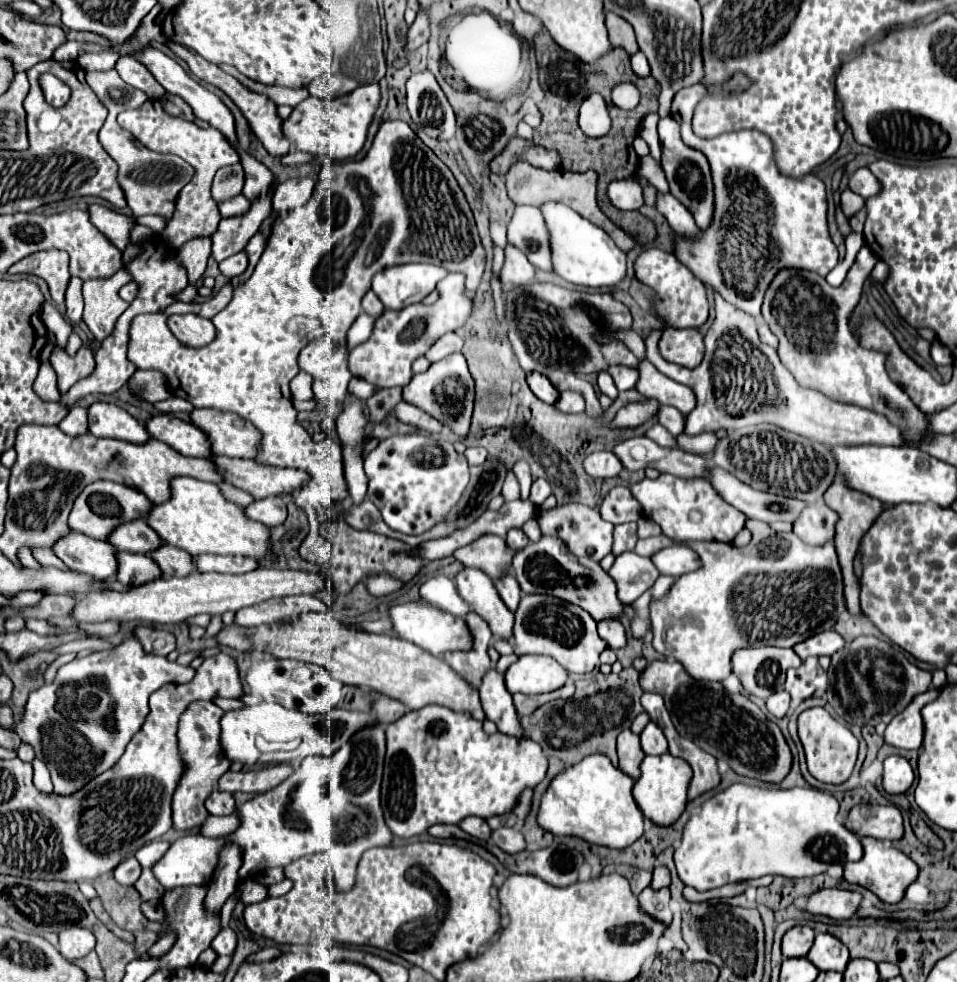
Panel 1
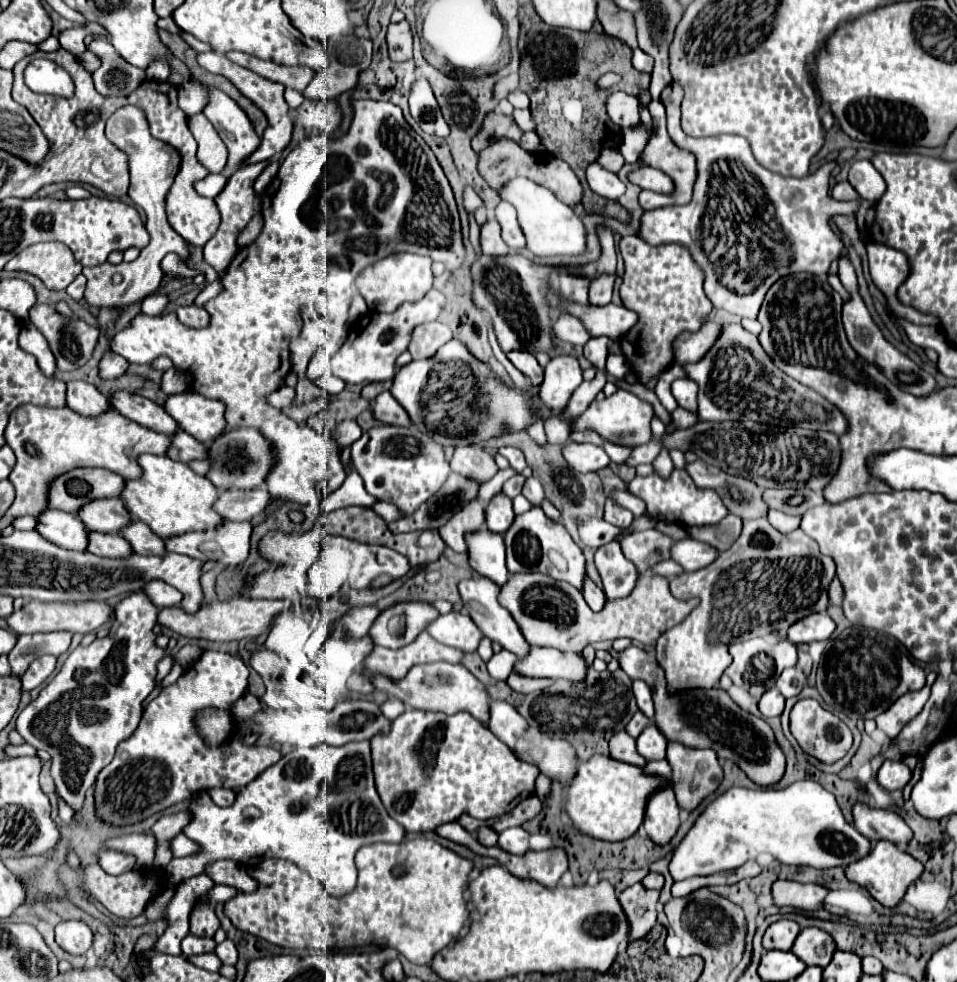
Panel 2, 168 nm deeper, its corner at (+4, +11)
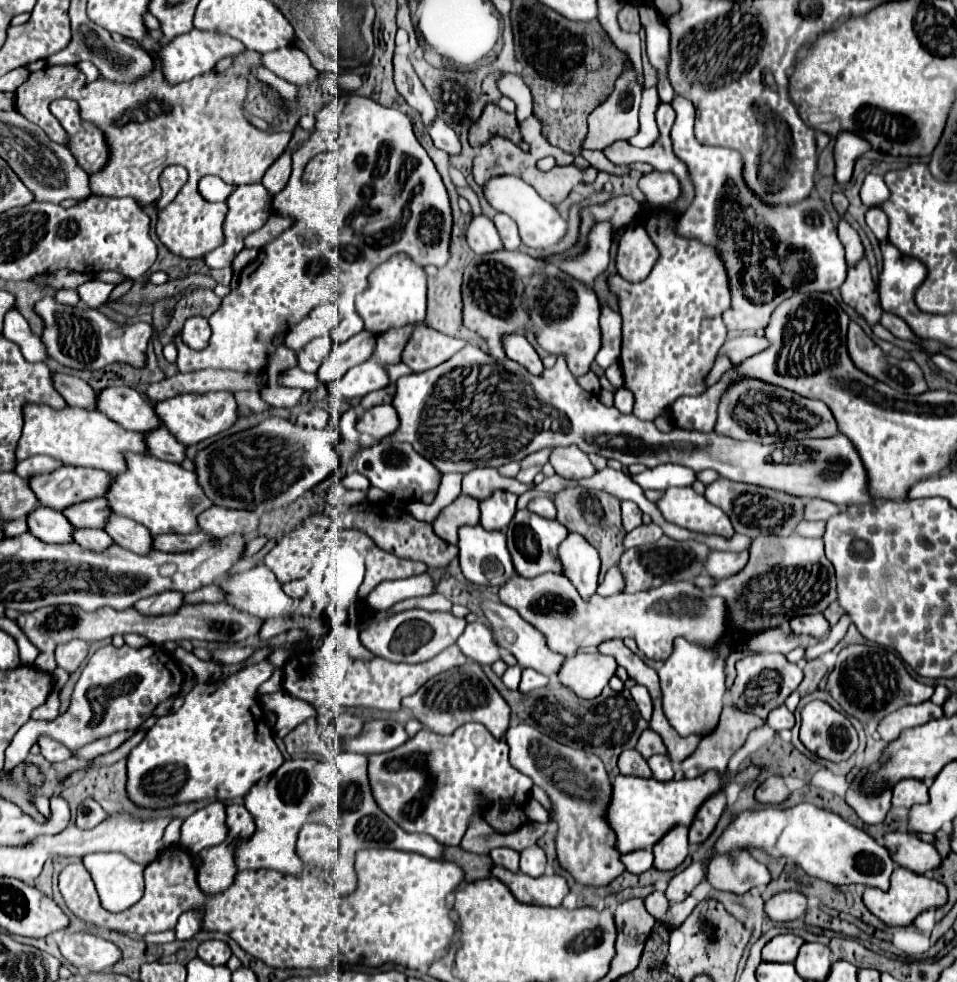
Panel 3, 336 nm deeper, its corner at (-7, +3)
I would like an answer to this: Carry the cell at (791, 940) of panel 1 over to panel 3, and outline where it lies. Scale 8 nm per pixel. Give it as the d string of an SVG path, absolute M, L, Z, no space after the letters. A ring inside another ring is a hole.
M780 934L764 946L762 960L766 960L766 962L794 962L802 944L804 944L804 940L796 934Z

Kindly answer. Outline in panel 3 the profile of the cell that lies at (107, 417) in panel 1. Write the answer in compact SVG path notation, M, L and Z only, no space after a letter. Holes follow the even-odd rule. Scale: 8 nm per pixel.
M54 374L54 384L56 390L64 396L68 406L78 406L78 408L96 408L96 390L92 390L84 380L68 374Z

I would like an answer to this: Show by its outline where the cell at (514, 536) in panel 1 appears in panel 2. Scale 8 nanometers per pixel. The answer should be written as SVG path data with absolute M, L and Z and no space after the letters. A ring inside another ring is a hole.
M495 494L487 508L485 508L485 524L491 532L497 532L497 534L503 534L511 524L513 524L513 508L511 508L511 500L505 500L505 496Z

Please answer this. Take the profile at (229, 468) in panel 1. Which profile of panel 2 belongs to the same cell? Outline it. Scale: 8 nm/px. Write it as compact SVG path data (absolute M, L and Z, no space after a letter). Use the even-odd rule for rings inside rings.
M179 430L171 436L169 452L165 452L165 456L173 458L173 460L181 460L181 462L189 462L195 458L207 458L205 446L183 430Z

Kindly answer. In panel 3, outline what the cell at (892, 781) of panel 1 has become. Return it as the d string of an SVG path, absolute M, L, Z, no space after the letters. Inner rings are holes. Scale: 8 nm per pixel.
M900 780L892 788L892 806L912 808L914 804L924 804L928 800L928 786L922 780Z

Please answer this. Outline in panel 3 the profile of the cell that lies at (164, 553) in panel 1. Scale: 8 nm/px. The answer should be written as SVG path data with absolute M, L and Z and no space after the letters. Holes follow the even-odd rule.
M112 514L112 520L108 522L108 528L104 528L104 530L112 536L112 540L118 546L128 548L130 552L150 554L154 550L152 534L148 532L148 528L144 528L142 524L136 524L134 520Z

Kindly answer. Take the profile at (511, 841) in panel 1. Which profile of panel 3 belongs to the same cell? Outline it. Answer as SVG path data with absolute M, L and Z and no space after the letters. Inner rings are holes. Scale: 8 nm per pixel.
M534 844L520 852L520 872L536 878L544 874L544 868L546 868L546 854L540 846Z

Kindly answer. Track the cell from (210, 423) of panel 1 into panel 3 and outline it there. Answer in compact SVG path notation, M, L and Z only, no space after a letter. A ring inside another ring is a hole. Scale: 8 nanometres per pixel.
M206 392L206 394L180 394L176 398L156 402L156 414L162 424L172 430L172 434L186 446L198 444L206 438L212 438L224 430L228 430L236 422L236 400L232 392Z

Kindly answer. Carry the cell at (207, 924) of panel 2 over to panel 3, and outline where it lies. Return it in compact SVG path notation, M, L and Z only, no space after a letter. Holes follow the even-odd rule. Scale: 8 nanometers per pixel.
M206 940L198 946L198 956L208 964L226 964L230 954L232 952L224 940Z

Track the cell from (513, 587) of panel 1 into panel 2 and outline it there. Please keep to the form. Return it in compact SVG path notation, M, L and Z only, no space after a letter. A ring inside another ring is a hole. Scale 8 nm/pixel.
M483 528L481 532L469 532L469 536L465 536L465 542L469 544L469 566L477 574L493 580L497 586L503 586L509 580L503 536Z

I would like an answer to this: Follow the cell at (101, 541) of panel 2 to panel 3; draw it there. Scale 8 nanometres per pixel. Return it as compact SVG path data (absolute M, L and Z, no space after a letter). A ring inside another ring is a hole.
M90 528L90 530L76 530L76 544L92 552L104 552L114 544L114 540L104 530Z

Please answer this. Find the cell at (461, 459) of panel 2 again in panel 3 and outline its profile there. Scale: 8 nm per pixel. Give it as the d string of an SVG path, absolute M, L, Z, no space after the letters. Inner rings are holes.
M474 468L472 472L464 474L462 494L472 496L476 500L486 500L496 490L508 490L520 496L522 492L530 490L530 484L520 484L516 478L502 476L498 468Z

